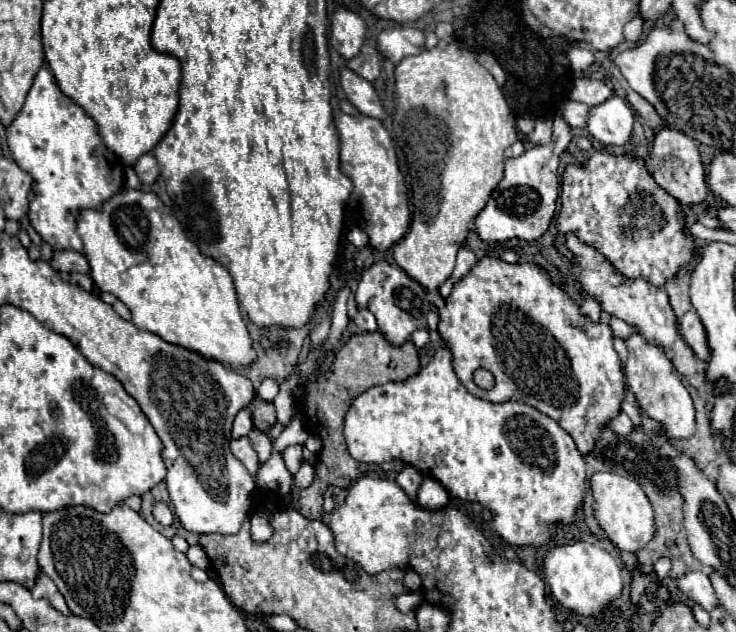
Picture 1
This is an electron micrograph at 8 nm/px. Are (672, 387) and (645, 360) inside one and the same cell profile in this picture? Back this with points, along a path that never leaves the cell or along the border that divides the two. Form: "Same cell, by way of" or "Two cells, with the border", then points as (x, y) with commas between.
Same cell, by way of (665, 370)

